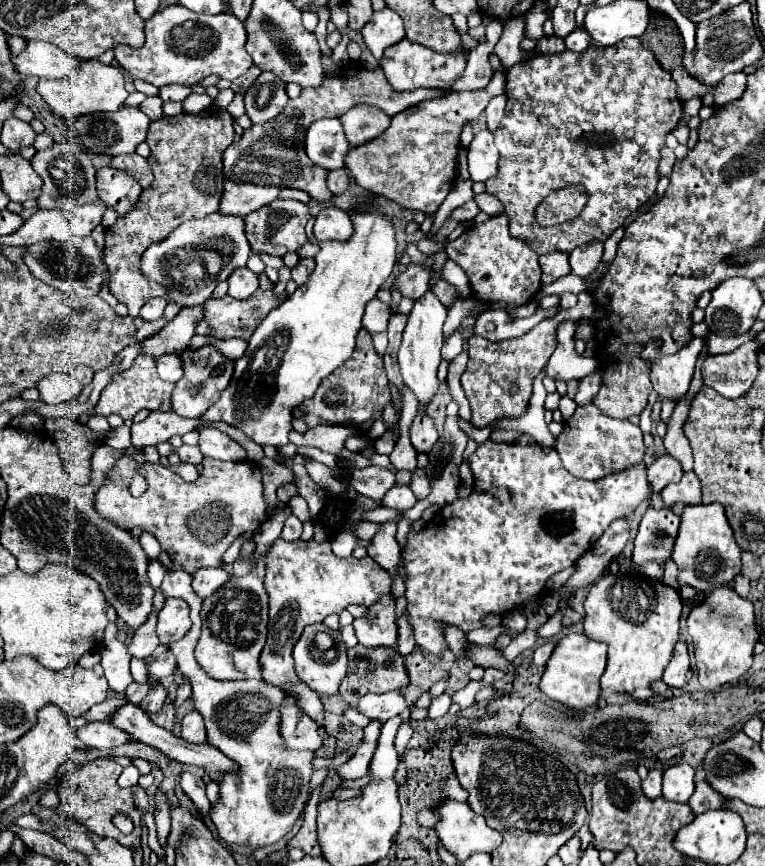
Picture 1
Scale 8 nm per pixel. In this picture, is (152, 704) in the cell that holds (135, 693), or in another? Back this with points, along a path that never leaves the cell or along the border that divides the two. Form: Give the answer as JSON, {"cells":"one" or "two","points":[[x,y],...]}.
{"cells":"two","points":[[140,706],[140,703],[144,700],[144,697],[146,697],[146,695],[148,695],[148,693],[153,689],[154,684]]}

